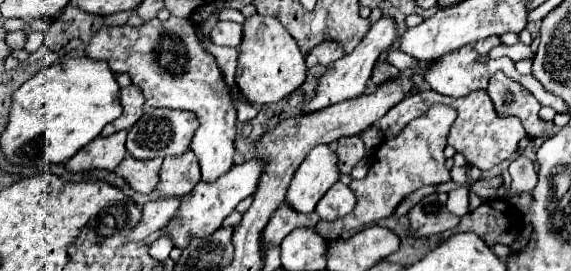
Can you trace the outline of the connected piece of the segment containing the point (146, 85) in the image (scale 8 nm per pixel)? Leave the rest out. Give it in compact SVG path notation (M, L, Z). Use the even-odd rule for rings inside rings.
M170 17L166 23L152 19L142 27L102 27L90 39L84 49L86 57L94 61L106 61L112 73L128 73L132 83L140 87L148 107L168 107L182 109L196 115L200 127L192 139L192 151L200 161L202 181L214 181L232 169L234 157L234 137L236 129L236 109L230 101L226 83L216 65L216 59L202 51L194 27L188 19ZM162 37L172 37L172 55L160 55Z

